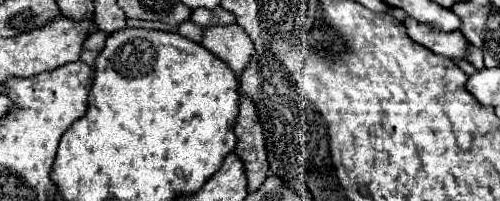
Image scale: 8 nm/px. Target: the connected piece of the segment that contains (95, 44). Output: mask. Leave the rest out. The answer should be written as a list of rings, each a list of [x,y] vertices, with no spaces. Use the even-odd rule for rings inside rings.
[[[93,31],[93,33],[83,41],[83,51],[99,51],[99,49],[103,47],[107,35],[109,35],[109,33],[105,33],[105,31]]]

